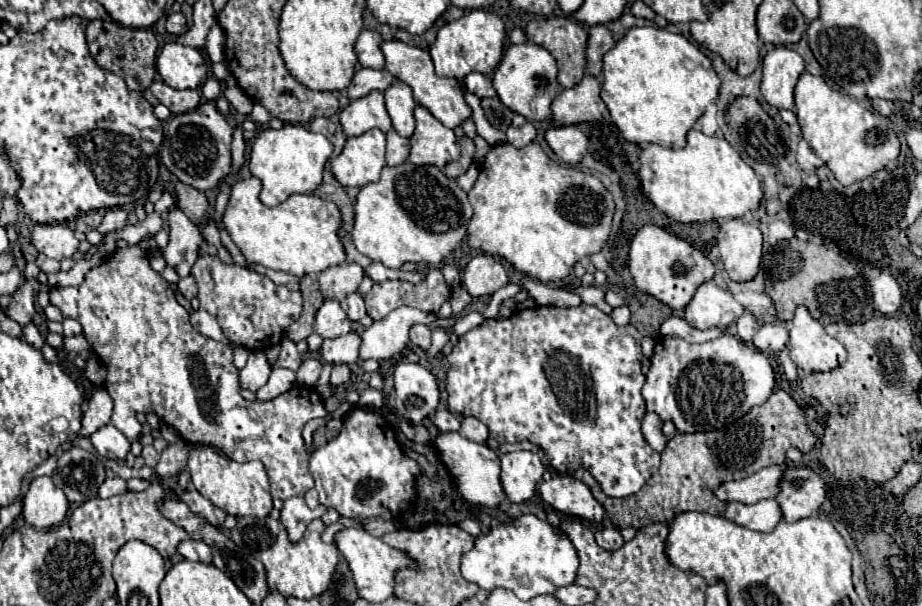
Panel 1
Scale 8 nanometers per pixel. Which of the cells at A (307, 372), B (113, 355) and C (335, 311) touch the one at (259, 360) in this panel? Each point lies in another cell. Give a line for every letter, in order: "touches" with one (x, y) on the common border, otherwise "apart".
A: apart
B: touches (238, 380)
C: apart

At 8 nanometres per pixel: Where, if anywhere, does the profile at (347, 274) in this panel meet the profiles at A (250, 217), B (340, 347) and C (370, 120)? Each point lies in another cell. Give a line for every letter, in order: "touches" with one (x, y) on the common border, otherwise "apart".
A: touches (331, 267)
B: apart
C: apart

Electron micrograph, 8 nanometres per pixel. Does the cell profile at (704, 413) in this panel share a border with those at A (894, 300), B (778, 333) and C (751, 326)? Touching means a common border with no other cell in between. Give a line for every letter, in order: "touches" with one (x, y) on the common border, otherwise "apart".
A: apart
B: touches (760, 351)
C: touches (741, 339)

